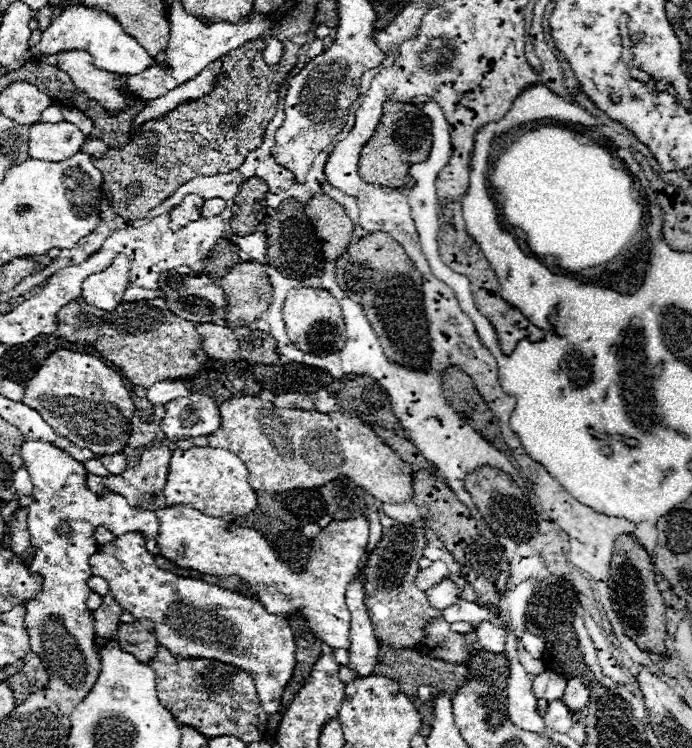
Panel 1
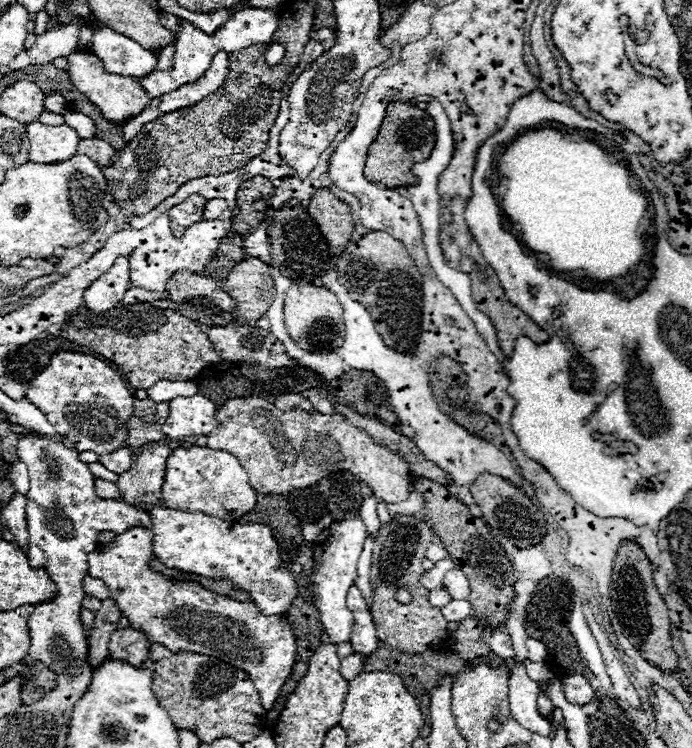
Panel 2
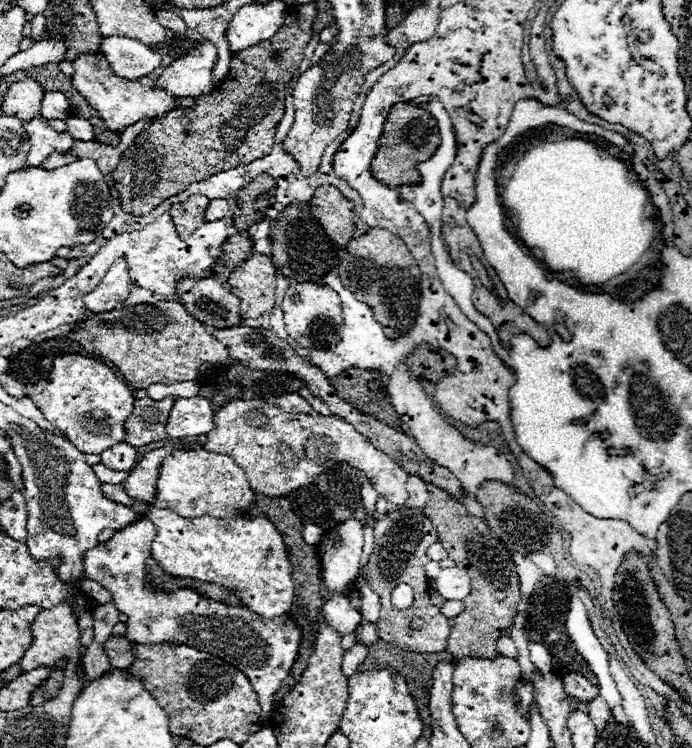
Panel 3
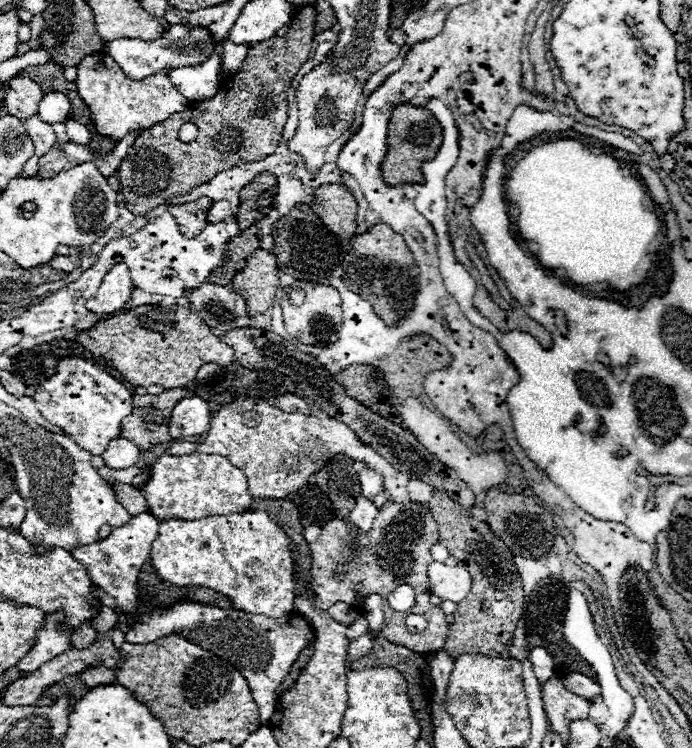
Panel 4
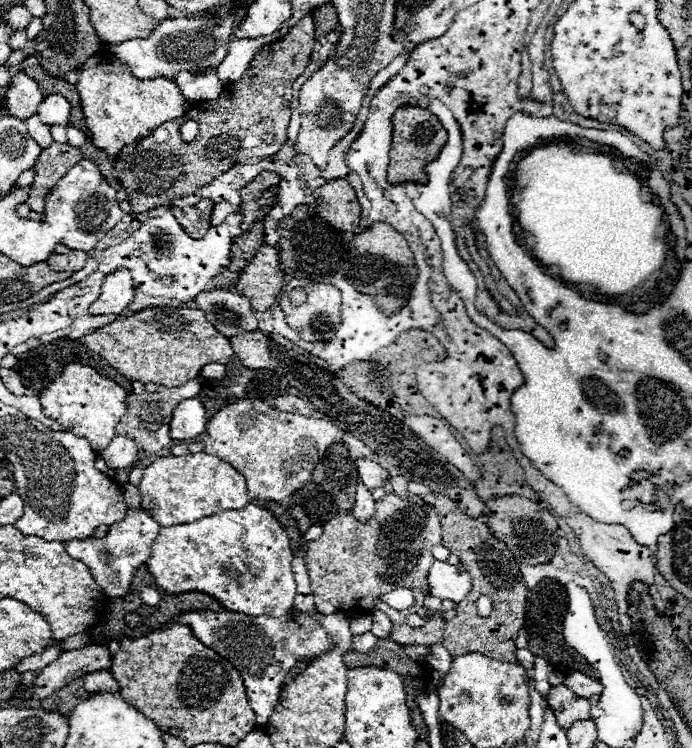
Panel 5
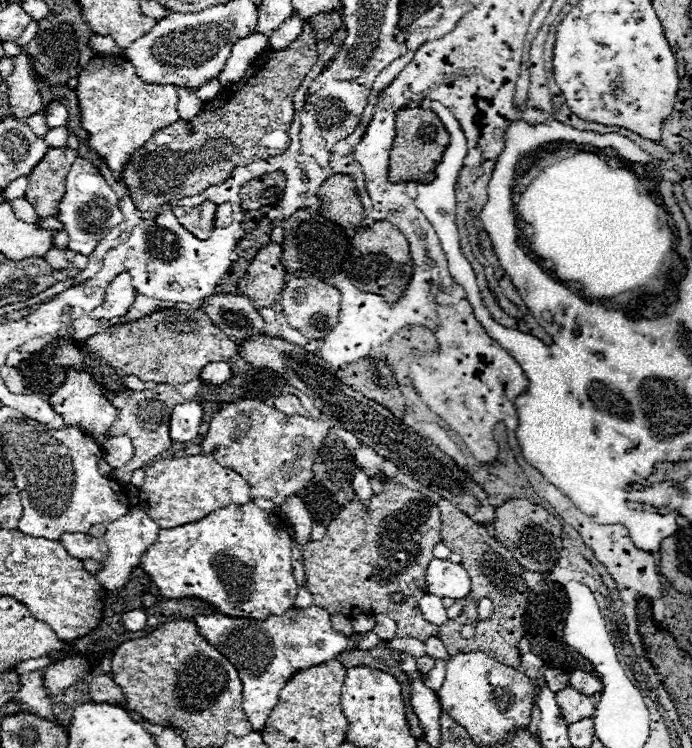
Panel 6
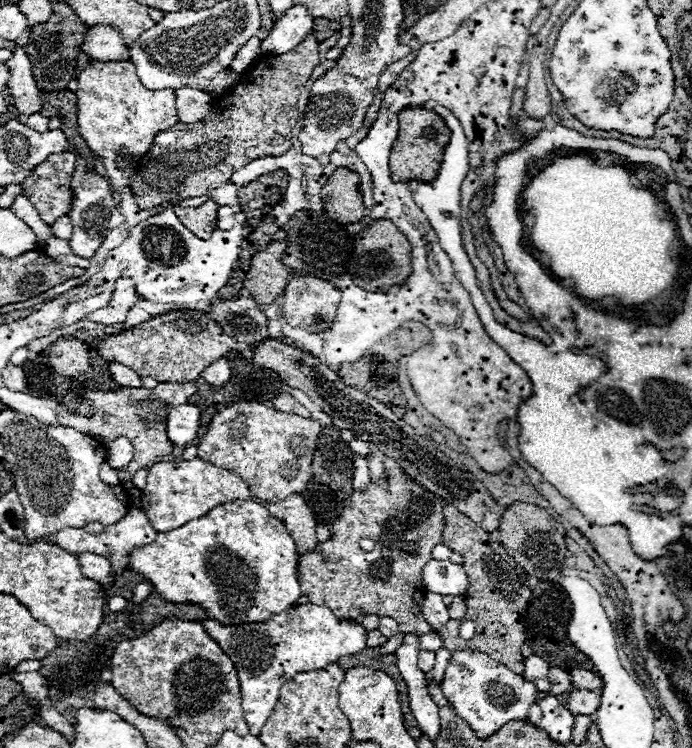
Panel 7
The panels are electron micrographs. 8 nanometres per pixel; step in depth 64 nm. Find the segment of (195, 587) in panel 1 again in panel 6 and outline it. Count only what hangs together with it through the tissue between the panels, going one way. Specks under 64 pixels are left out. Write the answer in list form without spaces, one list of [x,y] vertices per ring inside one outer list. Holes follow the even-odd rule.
[[[130,508],[128,514],[124,514],[120,520],[108,524],[108,530],[104,536],[94,538],[90,534],[64,534],[60,538],[62,546],[68,550],[68,554],[72,554],[74,558],[80,560],[96,560],[100,562],[102,568],[102,576],[100,576],[100,586],[104,586],[108,592],[118,592],[126,586],[126,582],[130,580],[132,570],[140,564],[140,558],[146,554],[148,546],[156,540],[158,536],[158,524],[140,508]],[[318,606],[290,608],[282,616],[268,616],[266,620],[256,618],[232,618],[224,614],[194,616],[198,632],[210,642],[220,654],[224,654],[238,670],[244,686],[244,710],[254,730],[262,730],[268,714],[278,702],[278,694],[288,678],[310,666],[326,662],[344,650],[356,648],[358,634],[350,638],[334,632],[330,626],[330,614]]]

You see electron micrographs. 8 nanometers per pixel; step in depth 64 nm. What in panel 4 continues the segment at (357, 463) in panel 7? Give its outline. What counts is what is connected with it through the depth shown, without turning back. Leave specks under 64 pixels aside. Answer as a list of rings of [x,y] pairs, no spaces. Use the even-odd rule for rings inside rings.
[[[362,494],[358,496],[358,500],[356,500],[356,506],[354,506],[354,510],[350,512],[350,522],[354,522],[358,528],[362,528],[362,530],[368,530],[370,532],[370,528],[372,528],[372,520],[376,518],[376,514],[378,514],[378,510],[376,510],[376,506],[372,504],[372,502],[368,502]]]

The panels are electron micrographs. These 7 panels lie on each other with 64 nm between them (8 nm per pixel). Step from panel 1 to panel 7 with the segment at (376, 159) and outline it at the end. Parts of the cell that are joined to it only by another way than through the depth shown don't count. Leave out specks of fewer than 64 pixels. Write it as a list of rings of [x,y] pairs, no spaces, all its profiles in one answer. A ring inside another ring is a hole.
[[[406,108],[398,114],[398,138],[390,152],[390,172],[392,180],[434,180],[444,156],[444,148],[450,140],[450,130],[444,120],[426,108]]]

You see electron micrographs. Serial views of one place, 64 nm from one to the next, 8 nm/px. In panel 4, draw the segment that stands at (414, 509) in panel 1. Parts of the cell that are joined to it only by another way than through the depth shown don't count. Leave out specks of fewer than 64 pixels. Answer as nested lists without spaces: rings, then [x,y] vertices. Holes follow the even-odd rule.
[[[410,480],[408,482],[408,492],[410,492],[410,500],[418,502],[418,504],[424,504],[432,498],[432,486],[428,486],[422,480]]]

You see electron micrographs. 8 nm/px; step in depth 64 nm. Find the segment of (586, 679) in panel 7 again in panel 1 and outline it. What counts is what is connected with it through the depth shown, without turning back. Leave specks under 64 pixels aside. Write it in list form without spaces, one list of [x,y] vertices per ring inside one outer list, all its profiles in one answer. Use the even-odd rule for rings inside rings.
[[[572,678],[572,680],[566,682],[564,704],[566,704],[574,714],[580,714],[580,710],[588,704],[588,688],[586,688],[578,678]]]

